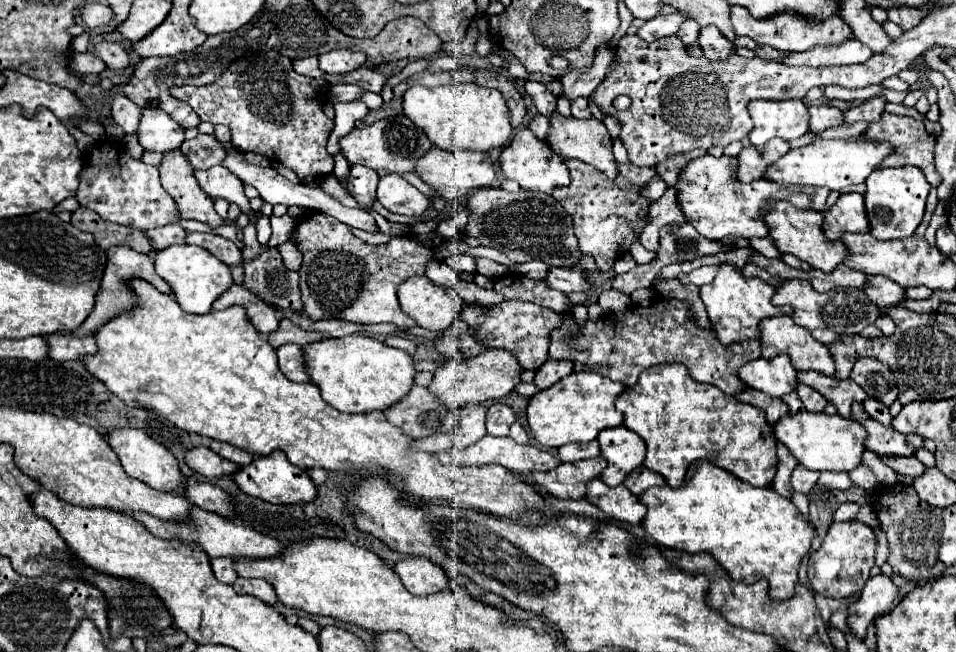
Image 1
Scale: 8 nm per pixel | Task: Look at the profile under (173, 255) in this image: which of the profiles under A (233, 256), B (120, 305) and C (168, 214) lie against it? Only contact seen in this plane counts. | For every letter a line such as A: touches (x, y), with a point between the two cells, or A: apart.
A: touches (208, 251)
B: touches (161, 277)
C: apart

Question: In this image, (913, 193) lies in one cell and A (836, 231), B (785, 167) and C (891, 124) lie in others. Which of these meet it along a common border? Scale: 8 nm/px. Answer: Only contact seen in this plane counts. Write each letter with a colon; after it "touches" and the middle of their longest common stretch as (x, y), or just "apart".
A: touches (866, 214)
B: touches (871, 174)
C: touches (913, 165)

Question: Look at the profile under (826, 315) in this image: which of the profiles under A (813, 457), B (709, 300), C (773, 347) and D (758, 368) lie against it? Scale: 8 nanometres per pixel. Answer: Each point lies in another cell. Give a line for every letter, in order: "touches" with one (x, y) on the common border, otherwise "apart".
A: apart
B: touches (780, 305)
C: touches (799, 325)
D: apart

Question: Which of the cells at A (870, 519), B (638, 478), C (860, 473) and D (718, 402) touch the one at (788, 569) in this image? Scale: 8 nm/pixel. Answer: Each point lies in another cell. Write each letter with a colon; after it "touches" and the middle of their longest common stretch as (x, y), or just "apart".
A: apart
B: touches (650, 487)
C: apart
D: touches (719, 467)

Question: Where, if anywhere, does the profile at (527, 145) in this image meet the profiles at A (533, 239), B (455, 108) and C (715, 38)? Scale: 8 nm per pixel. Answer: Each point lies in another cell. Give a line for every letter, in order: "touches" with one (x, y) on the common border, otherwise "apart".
A: touches (536, 191)
B: touches (508, 141)
C: apart

